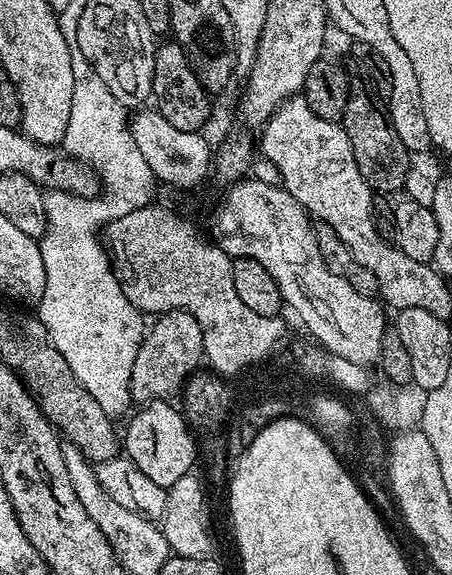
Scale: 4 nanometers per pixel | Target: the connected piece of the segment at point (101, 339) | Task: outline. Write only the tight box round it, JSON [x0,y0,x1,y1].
[36,47,156,419]

